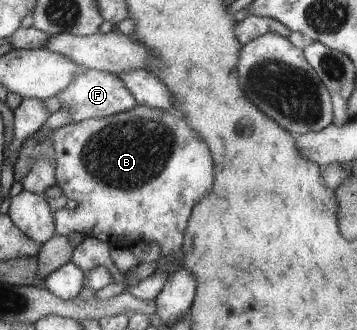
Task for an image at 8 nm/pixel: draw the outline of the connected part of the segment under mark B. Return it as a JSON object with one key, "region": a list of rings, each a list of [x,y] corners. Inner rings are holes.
{"region":[[[139,104],[132,111],[50,129],[46,138],[54,144],[56,184],[66,198],[78,202],[73,211],[65,207],[55,213],[58,234],[67,236],[80,232],[116,248],[130,248],[136,242],[151,242],[155,248],[160,246],[158,271],[170,275],[180,268],[178,264],[168,264],[164,258],[183,248],[183,233],[191,212],[204,196],[208,196],[214,172],[212,152],[208,152],[206,144],[196,138],[196,132],[192,132],[190,124],[182,116],[176,116],[176,112],[164,112],[164,108]]]}

